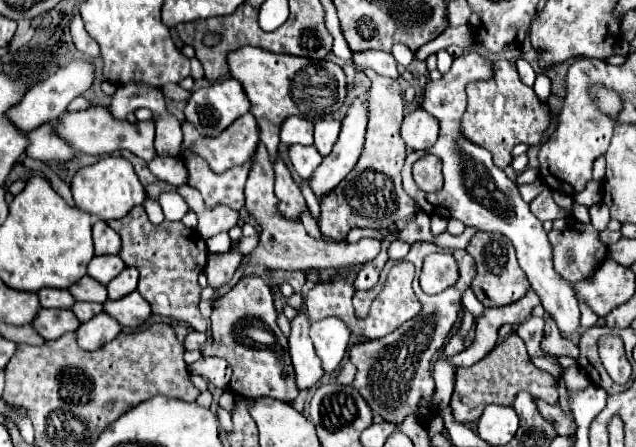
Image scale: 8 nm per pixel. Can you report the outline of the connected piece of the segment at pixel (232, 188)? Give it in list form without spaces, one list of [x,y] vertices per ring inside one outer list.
[[[187,154],[183,158],[189,172],[189,186],[197,188],[203,194],[203,200],[209,206],[227,204],[233,210],[241,210],[245,204],[243,188],[249,174],[249,162],[237,168],[231,168],[223,174],[215,174],[209,170],[207,162],[195,154]]]

